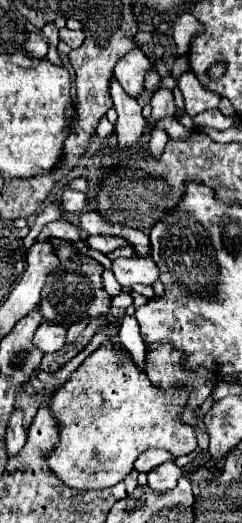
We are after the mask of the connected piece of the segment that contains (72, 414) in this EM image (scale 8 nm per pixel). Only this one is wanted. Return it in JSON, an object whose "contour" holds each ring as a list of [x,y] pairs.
{"contour":[[[104,344],[88,356],[70,380],[48,394],[48,412],[58,422],[60,442],[48,454],[48,466],[70,488],[100,490],[124,480],[134,460],[148,448],[164,448],[172,456],[196,450],[196,434],[180,422],[188,394],[156,390],[128,356],[116,356],[116,344]]]}

